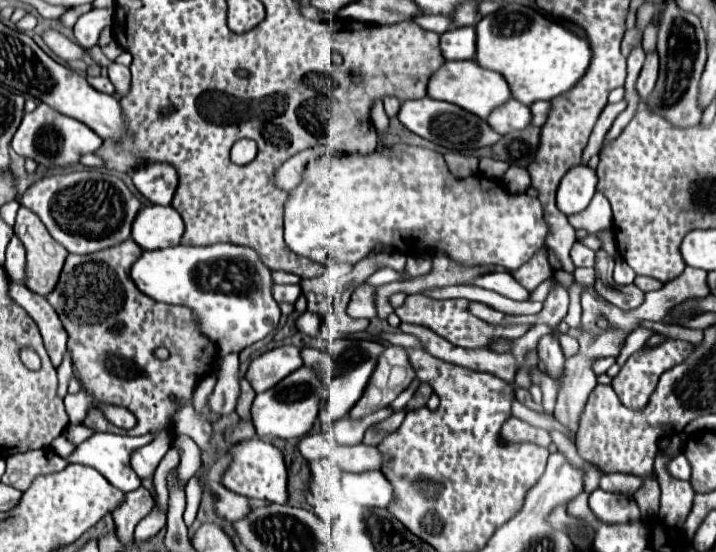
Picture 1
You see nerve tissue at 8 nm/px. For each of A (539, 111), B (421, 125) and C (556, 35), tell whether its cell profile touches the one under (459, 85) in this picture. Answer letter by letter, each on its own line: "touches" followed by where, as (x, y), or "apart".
A: apart
B: touches (458, 106)
C: touches (500, 74)

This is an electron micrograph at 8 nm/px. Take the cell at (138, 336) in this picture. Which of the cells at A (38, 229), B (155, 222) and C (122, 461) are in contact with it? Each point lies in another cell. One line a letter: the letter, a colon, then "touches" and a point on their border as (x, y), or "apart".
A: touches (59, 276)
B: touches (136, 243)
C: touches (125, 435)

